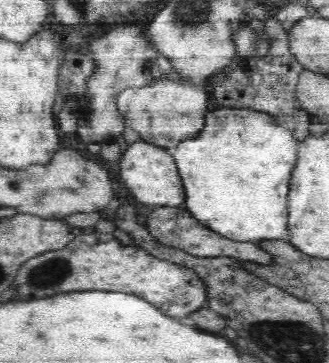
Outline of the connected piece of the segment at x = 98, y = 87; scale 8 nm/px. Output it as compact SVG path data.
M135 23L118 24L111 31L94 39L88 51L99 64L99 71L89 80L89 97L92 101L92 118L88 122L82 121L80 126L76 126L75 133L82 142L90 140L102 140L108 134L116 137L120 135L125 127L124 119L117 110L117 96L124 88L141 87L142 85L152 84L163 76L163 72L158 67L157 57L159 52L153 44L149 43L142 29Z

